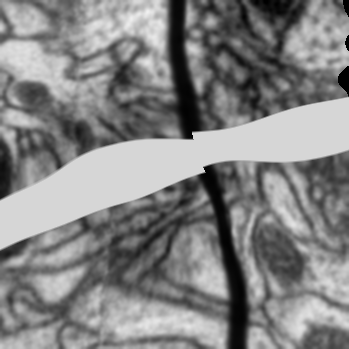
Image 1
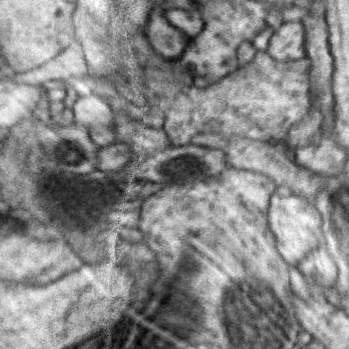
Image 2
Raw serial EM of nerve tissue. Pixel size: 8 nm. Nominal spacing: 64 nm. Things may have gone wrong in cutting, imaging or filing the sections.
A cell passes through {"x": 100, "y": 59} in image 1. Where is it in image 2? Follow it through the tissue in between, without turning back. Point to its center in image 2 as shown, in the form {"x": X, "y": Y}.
{"x": 165, "y": 38}

